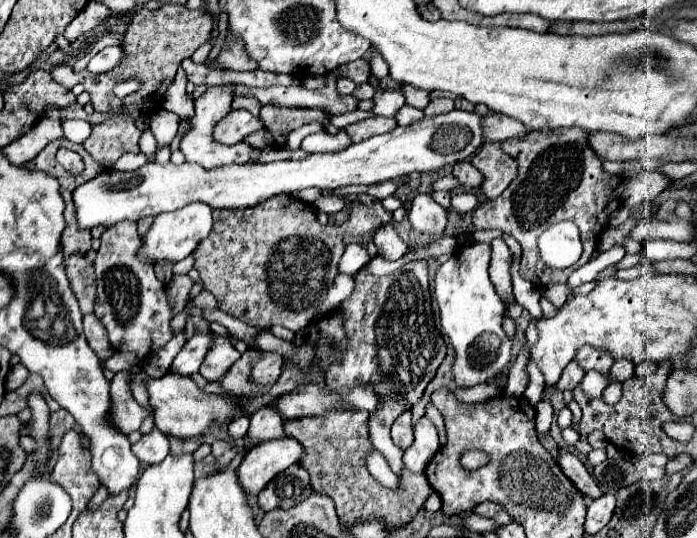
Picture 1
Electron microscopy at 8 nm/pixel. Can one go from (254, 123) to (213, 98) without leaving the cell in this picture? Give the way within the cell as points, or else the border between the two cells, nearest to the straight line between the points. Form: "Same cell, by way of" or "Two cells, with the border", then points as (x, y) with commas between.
Two cells, with the border (231, 110), (229, 110), (228, 115), (218, 121), (218, 124), (214, 127), (212, 137), (215, 142), (229, 146), (244, 141)

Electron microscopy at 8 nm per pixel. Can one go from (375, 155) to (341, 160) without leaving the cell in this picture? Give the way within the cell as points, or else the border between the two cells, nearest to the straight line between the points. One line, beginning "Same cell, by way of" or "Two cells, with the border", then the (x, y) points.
Same cell, by way of (361, 169), (341, 162)

